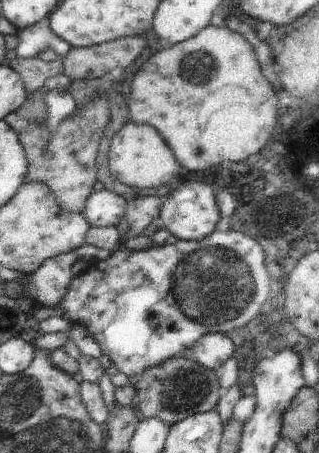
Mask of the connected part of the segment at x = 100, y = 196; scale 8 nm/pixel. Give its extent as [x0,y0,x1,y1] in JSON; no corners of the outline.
[82,190,127,227]

